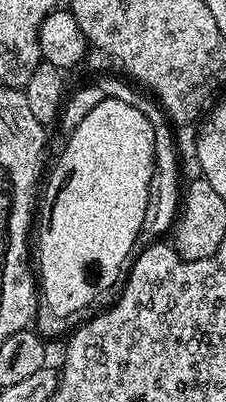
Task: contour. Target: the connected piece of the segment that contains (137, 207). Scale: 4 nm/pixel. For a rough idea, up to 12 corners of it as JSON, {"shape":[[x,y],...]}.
{"shape":[[104,99],[40,197],[58,313],[117,286],[143,236],[151,114]]}

